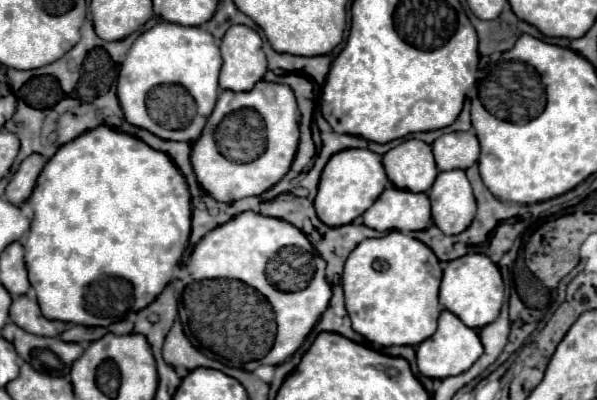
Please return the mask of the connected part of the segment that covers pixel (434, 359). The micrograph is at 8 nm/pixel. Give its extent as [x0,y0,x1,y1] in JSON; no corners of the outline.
[417,311,483,379]

